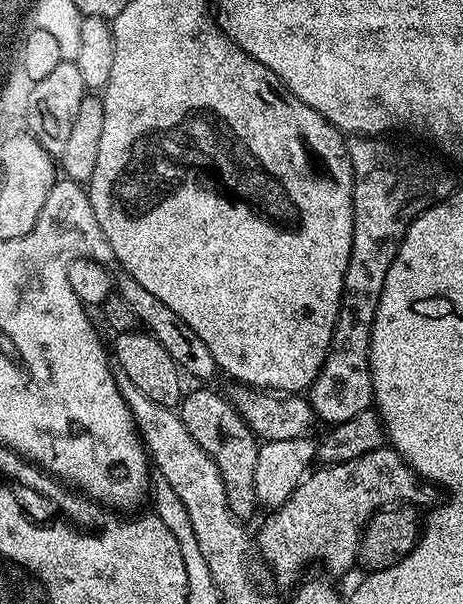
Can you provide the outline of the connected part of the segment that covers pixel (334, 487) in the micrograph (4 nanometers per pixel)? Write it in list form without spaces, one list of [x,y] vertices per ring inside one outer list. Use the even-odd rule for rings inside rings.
[[[392,447],[367,451],[367,455],[359,455],[359,459],[351,459],[342,465],[314,468],[294,489],[292,495],[278,509],[268,514],[269,518],[262,523],[261,530],[255,533],[255,548],[261,560],[265,562],[272,580],[278,586],[296,586],[302,580],[301,572],[312,561],[318,561],[326,569],[324,570],[326,574],[345,573],[349,568],[357,565],[361,535],[365,524],[372,519],[373,514],[378,513],[380,509],[396,506],[398,503],[429,507],[438,500],[438,490],[432,484],[425,483],[421,484],[422,486],[417,484],[421,484],[417,472]]]

